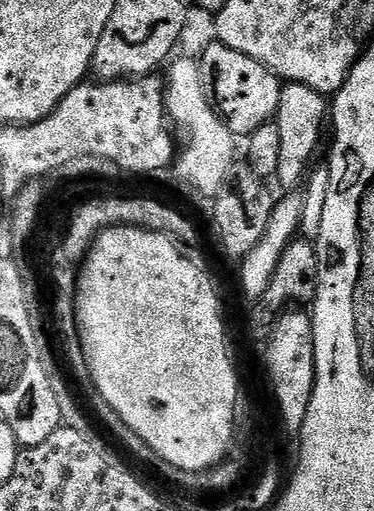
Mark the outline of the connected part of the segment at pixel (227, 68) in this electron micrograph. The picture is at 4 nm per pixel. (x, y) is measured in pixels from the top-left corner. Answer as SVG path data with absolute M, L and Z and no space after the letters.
M211 42L203 50L202 56L200 55L198 69L202 75L204 94L212 106L212 110L221 118L224 126L228 126L228 130L235 138L242 138L242 136L249 138L256 130L260 130L260 126L271 123L277 117L283 85L280 83L279 77L268 71L260 62L256 62L256 58L248 58L248 54L240 54L228 46Z

